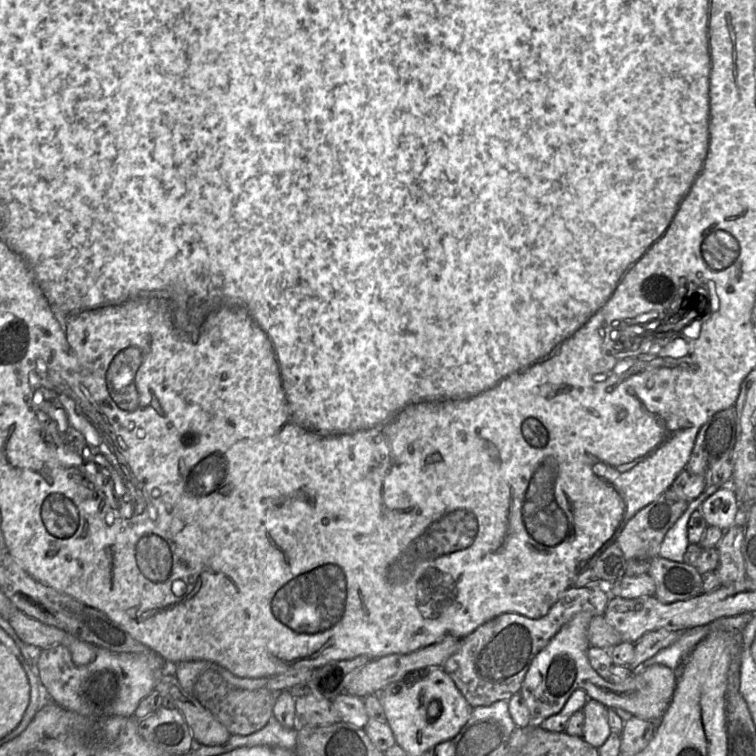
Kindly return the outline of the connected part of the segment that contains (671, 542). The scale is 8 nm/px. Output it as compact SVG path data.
M708 485L704 492L688 503L687 509L664 536L658 556L676 562L683 561L684 553L690 544L687 537L689 518L694 511L700 510L701 504L717 489L718 487L714 485Z

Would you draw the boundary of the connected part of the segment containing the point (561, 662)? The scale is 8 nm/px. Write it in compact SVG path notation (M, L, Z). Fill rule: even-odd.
M587 611L576 614L532 660L520 689L531 716L531 724L539 724L559 713L577 689L585 691L589 699L600 702L608 709L621 708L632 716L659 721L674 694L676 672L667 666L654 664L632 672L622 683L605 681L593 670L587 657L590 648L588 626L592 618L592 613Z

